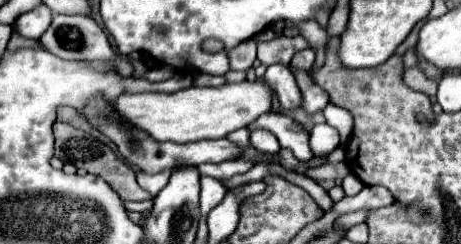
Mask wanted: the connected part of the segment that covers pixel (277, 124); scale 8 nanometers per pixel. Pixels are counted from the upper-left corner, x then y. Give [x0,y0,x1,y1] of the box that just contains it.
[249,113,313,161]

